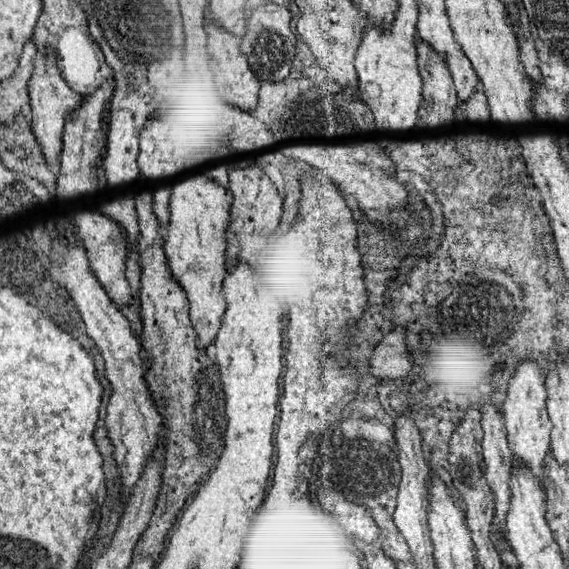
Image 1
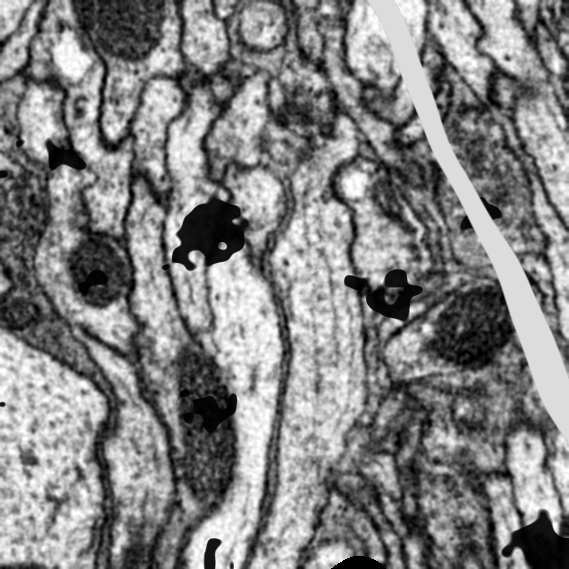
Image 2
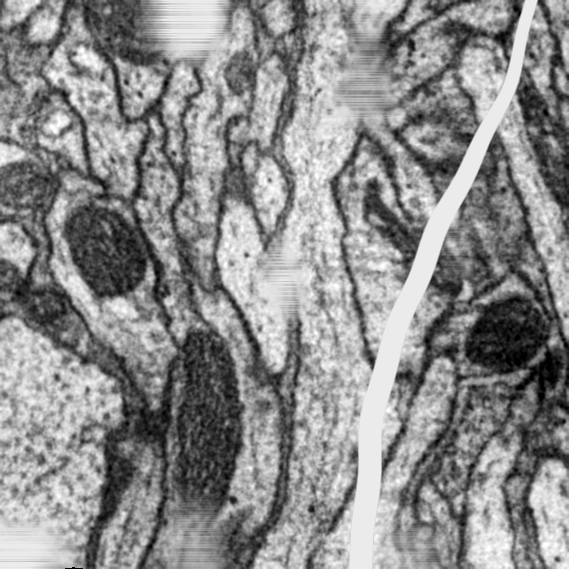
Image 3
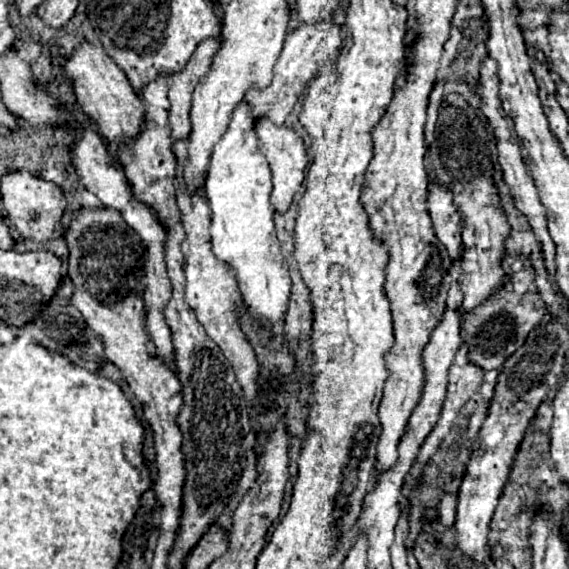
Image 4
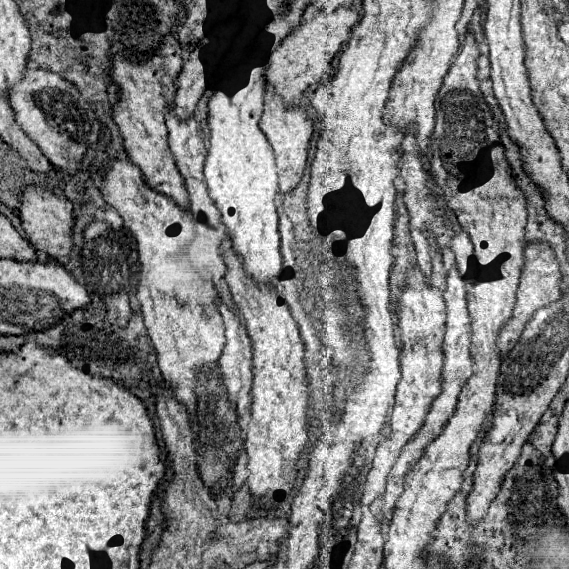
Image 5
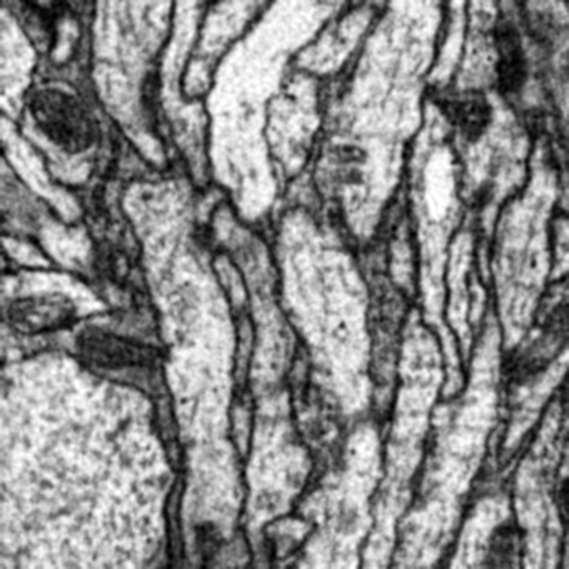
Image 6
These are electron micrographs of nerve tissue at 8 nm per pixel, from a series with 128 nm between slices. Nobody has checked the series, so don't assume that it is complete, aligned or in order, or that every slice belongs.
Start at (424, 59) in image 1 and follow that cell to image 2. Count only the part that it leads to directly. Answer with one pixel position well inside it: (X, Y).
(414, 129)

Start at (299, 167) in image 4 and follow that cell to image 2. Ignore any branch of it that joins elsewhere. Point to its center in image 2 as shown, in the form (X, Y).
(258, 203)

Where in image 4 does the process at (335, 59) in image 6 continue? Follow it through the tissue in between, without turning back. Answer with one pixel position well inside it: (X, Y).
(306, 50)

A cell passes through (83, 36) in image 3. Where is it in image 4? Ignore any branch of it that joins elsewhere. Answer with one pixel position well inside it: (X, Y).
(105, 92)

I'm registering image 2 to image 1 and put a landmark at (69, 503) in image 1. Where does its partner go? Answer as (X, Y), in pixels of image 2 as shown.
(64, 520)

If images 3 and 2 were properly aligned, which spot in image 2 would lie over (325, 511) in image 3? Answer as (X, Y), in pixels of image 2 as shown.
(318, 506)

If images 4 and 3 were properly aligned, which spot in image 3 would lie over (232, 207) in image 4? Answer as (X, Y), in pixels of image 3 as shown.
(234, 216)

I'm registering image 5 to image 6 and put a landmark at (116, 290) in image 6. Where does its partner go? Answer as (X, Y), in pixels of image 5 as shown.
(120, 292)

